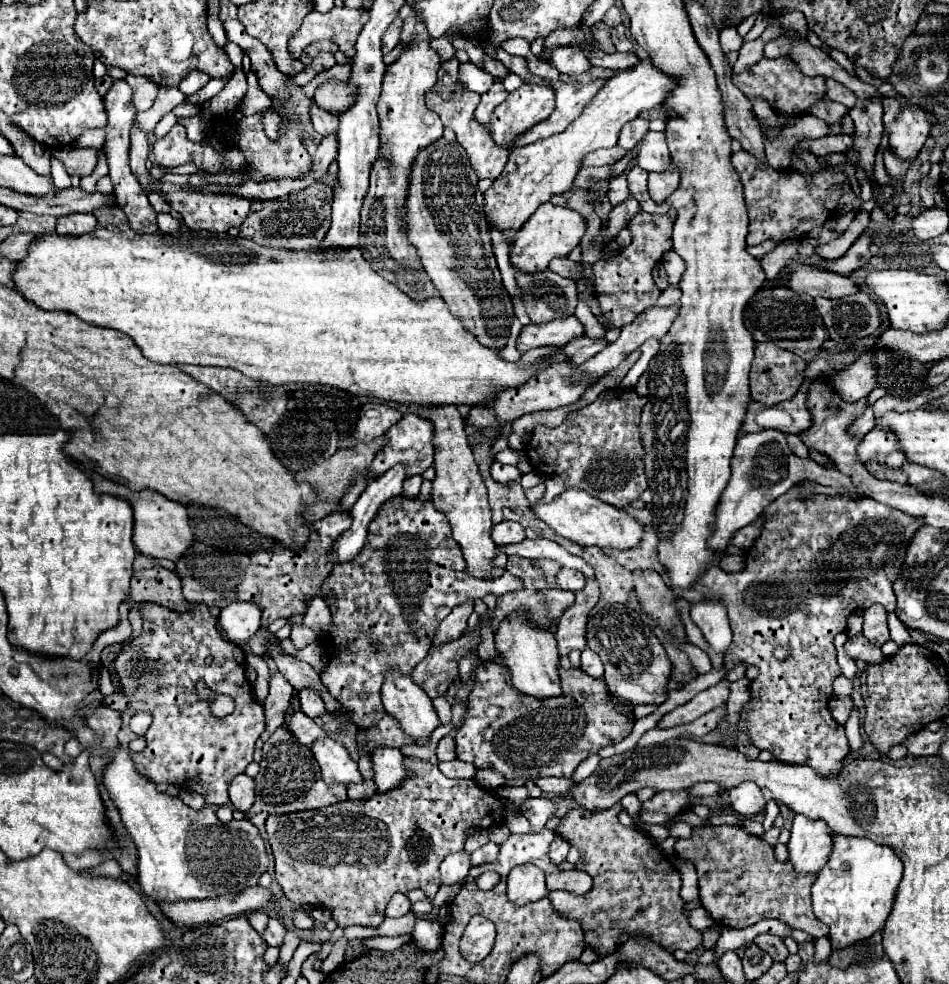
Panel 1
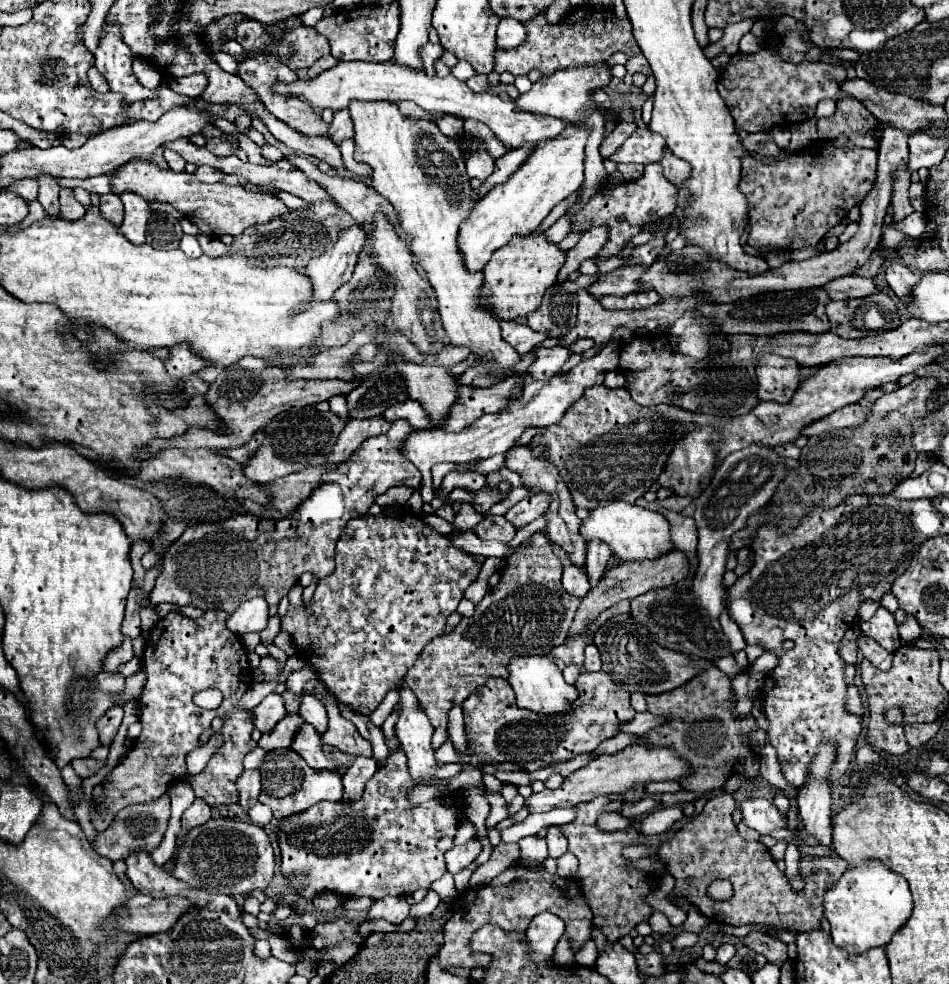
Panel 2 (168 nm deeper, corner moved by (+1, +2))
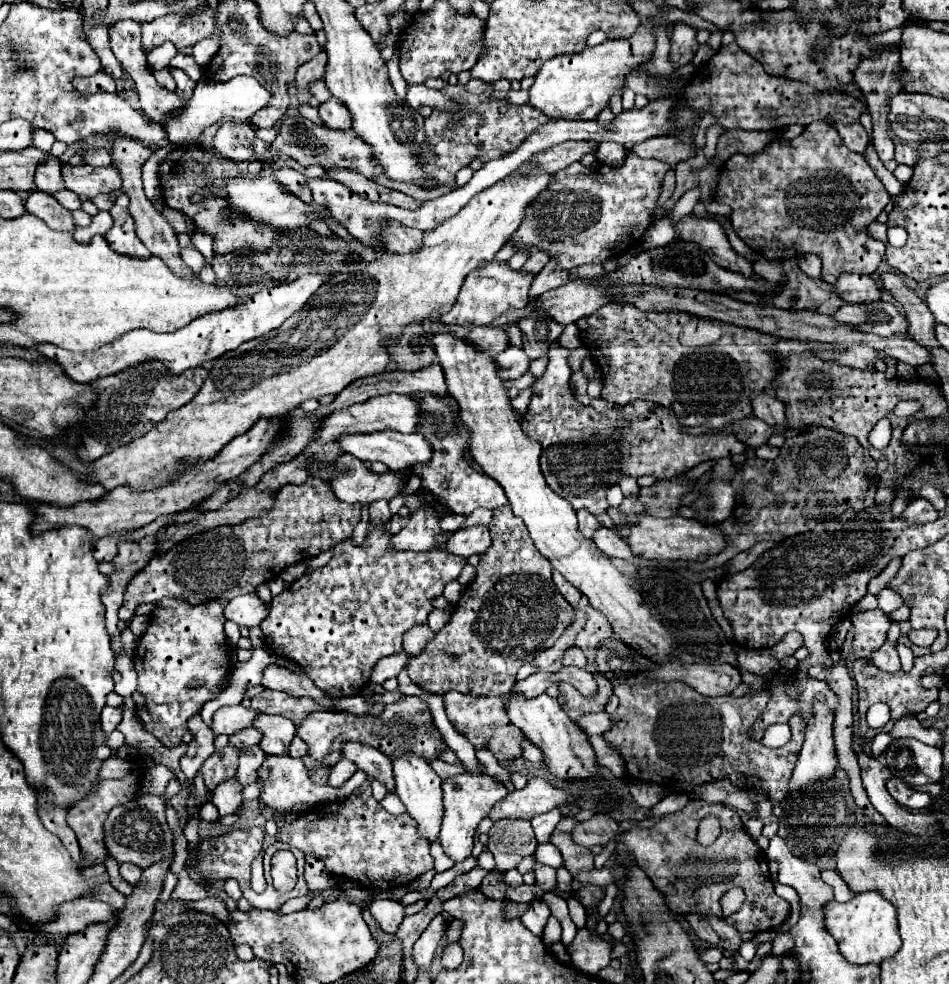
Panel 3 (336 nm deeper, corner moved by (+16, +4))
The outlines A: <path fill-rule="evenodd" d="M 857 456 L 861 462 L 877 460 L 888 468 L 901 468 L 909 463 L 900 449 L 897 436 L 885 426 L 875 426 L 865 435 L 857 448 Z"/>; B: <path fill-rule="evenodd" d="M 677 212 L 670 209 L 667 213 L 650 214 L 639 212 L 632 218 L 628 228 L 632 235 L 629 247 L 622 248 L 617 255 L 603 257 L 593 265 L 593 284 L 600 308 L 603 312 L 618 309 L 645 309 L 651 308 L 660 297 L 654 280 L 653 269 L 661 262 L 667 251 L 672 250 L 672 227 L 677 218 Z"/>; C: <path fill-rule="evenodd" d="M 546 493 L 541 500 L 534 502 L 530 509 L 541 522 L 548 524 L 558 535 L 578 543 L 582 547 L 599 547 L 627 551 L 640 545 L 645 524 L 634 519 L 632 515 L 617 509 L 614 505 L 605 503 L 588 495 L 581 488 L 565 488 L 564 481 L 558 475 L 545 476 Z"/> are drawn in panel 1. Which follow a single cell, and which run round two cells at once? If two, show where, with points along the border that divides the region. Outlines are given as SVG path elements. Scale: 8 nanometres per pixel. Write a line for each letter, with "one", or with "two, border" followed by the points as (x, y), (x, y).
A: one
B: one
C: two, border (565, 488), (553, 499), (546, 502), (540, 500)

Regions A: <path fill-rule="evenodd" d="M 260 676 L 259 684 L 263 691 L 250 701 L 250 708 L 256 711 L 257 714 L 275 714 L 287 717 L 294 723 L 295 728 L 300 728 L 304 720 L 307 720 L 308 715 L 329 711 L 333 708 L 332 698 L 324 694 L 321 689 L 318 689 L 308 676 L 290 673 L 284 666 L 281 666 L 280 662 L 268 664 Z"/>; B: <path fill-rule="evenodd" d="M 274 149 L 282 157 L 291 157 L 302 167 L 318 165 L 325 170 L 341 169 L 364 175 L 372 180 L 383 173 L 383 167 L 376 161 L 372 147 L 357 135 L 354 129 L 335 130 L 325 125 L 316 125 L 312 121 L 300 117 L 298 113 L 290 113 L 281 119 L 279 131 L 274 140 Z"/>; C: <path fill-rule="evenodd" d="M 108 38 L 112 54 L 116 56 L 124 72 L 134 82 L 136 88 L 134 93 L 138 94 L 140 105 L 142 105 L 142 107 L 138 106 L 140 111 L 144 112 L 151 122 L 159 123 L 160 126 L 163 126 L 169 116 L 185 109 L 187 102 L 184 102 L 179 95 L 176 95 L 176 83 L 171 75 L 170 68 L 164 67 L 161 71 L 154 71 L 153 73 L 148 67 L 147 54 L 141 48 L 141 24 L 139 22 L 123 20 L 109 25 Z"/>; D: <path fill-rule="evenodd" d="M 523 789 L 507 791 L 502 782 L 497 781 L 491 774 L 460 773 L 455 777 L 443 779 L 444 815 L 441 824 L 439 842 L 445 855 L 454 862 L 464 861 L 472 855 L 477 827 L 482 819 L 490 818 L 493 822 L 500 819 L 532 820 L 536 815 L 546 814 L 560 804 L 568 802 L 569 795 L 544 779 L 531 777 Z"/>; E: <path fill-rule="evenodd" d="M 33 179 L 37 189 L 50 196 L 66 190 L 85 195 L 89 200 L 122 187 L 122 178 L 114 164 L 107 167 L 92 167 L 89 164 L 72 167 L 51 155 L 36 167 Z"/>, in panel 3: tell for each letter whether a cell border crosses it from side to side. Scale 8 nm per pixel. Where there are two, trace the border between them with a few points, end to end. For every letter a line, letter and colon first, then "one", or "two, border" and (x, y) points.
A: two, border (263, 688), (279, 690), (293, 696), (309, 696), (329, 709)
B: one
C: two, border (153, 73), (155, 79), (160, 84), (174, 92)
D: two, border (508, 794), (500, 798), (489, 809), (487, 815)
E: two, border (61, 163), (60, 173), (64, 190)

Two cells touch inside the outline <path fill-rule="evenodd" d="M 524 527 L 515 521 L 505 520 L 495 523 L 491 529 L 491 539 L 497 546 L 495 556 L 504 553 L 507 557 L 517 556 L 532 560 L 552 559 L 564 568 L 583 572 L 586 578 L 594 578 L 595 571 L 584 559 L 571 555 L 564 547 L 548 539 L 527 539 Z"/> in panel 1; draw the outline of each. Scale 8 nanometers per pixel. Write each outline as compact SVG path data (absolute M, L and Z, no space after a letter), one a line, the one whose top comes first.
M505 520L495 523L491 529L491 539L496 546L520 543L526 538L524 527L515 521Z
M527 539L520 543L497 546L495 556L504 553L507 557L517 556L532 560L552 559L563 565L564 568L576 569L583 572L586 578L594 578L595 571L584 559L571 555L564 547L548 539Z

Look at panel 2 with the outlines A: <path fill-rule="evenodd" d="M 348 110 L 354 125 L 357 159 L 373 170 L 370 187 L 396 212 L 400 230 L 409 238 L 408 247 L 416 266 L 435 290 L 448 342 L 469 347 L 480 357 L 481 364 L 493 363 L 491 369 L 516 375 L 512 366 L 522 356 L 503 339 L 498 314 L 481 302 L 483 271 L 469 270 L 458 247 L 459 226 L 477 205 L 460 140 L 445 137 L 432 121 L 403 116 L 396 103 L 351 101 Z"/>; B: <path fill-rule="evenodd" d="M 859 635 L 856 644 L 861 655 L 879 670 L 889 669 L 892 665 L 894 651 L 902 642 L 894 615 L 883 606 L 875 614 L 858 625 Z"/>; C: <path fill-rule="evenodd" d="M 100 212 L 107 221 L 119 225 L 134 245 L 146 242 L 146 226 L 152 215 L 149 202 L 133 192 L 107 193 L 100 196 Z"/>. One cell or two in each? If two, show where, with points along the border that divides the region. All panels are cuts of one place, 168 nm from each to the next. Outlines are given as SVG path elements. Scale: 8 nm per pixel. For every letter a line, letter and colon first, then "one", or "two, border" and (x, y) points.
A: one
B: two, border (859, 633), (870, 636), (883, 648), (893, 652)
C: two, border (118, 195), (123, 205), (120, 226)

